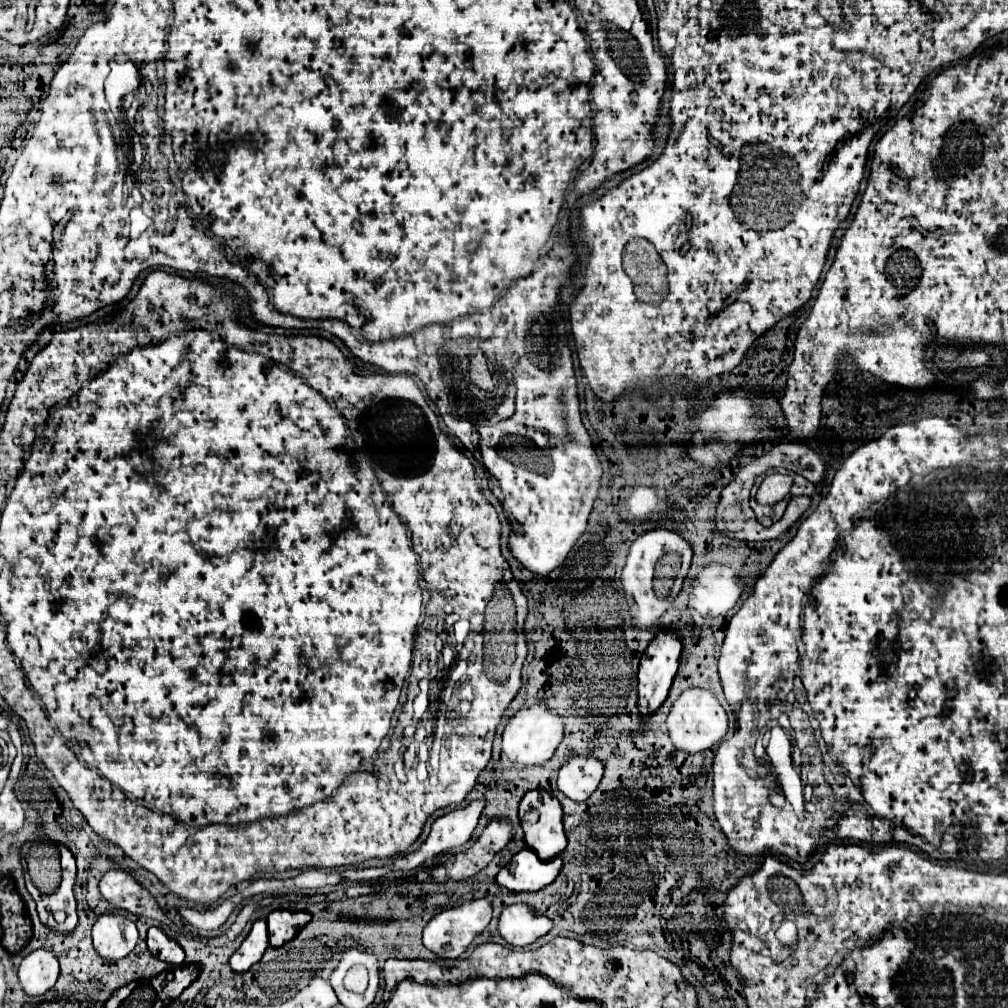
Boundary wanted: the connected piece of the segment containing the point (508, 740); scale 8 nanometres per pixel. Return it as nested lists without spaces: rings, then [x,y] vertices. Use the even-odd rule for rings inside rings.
[[[532,704],[532,706],[522,706],[506,724],[504,734],[502,734],[502,750],[508,756],[508,760],[512,760],[514,764],[544,764],[546,760],[552,758],[554,750],[558,748],[558,744],[562,742],[564,736],[564,722],[562,718],[552,712],[546,704]]]

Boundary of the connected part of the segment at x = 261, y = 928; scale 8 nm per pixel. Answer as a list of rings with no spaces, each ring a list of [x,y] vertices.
[[[258,918],[250,930],[250,934],[244,938],[240,948],[232,954],[230,966],[236,972],[246,972],[252,964],[256,964],[264,950],[268,948],[268,928],[266,928],[266,918]]]

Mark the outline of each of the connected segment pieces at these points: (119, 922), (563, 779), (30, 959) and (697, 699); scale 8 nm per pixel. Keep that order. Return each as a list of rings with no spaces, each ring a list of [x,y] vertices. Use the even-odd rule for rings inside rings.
[[[102,914],[92,926],[92,940],[104,960],[116,962],[134,950],[138,930],[136,924],[122,914]]]
[[[572,756],[558,774],[558,788],[564,792],[568,798],[582,802],[586,800],[596,786],[600,784],[604,774],[602,762],[594,756]]]
[[[38,948],[38,950],[30,952],[20,962],[20,970],[18,970],[20,984],[22,984],[24,992],[30,996],[40,996],[40,994],[48,992],[56,984],[58,974],[60,974],[58,960],[56,960],[54,952],[48,948]]]
[[[688,688],[672,704],[666,724],[668,724],[668,732],[670,732],[670,738],[672,738],[674,746],[678,750],[694,754],[694,752],[702,752],[702,750],[712,748],[714,744],[718,744],[726,736],[728,716],[726,716],[724,708],[720,706],[720,702],[716,700],[716,696],[710,690]]]

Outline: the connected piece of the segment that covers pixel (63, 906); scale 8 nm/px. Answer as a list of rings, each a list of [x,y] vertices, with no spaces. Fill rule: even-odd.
[[[58,844],[58,848],[60,848],[60,857],[62,857],[62,882],[52,894],[42,894],[35,887],[28,874],[26,859],[22,858],[21,863],[26,888],[34,898],[40,920],[52,930],[72,932],[74,926],[78,924],[76,898],[74,898],[74,892],[72,892],[74,878],[76,878],[76,860],[64,844]]]

